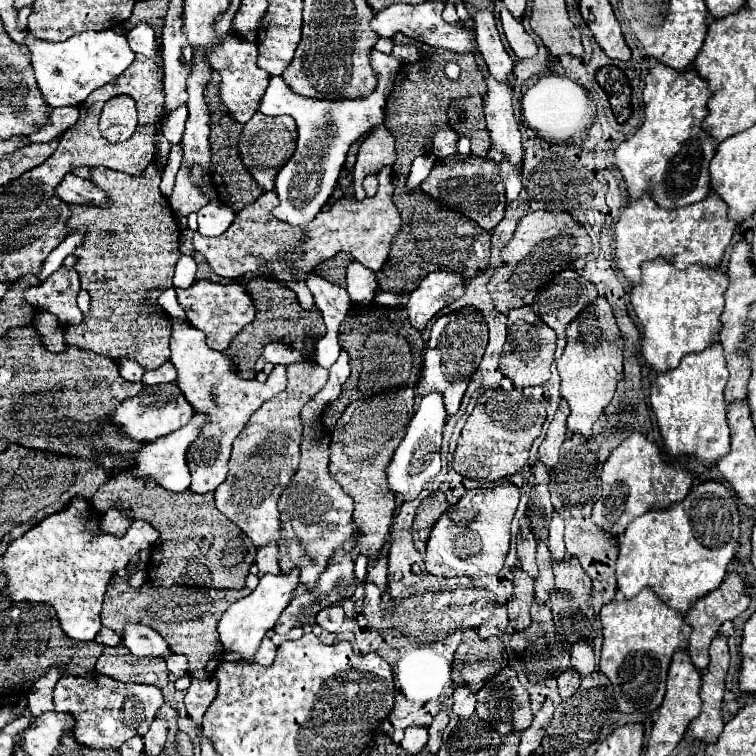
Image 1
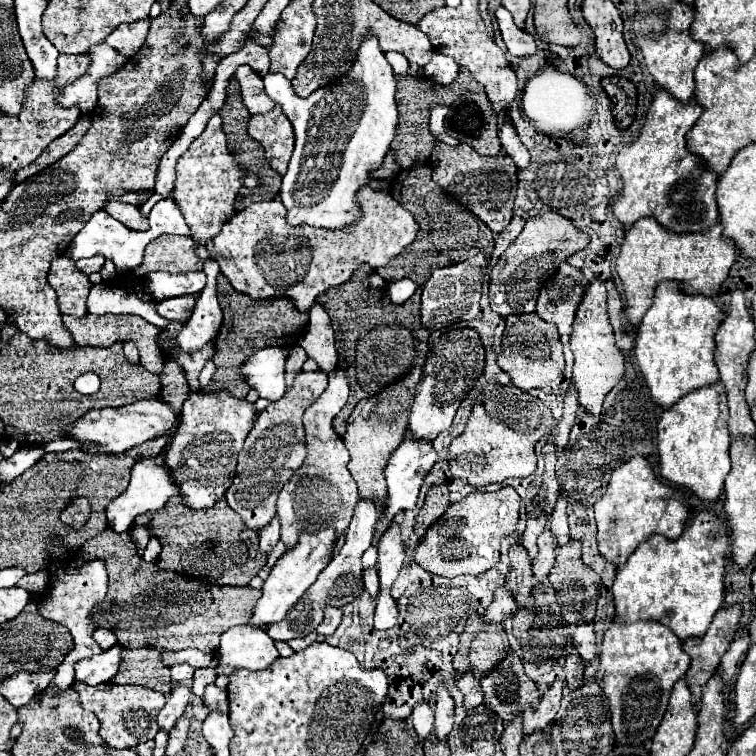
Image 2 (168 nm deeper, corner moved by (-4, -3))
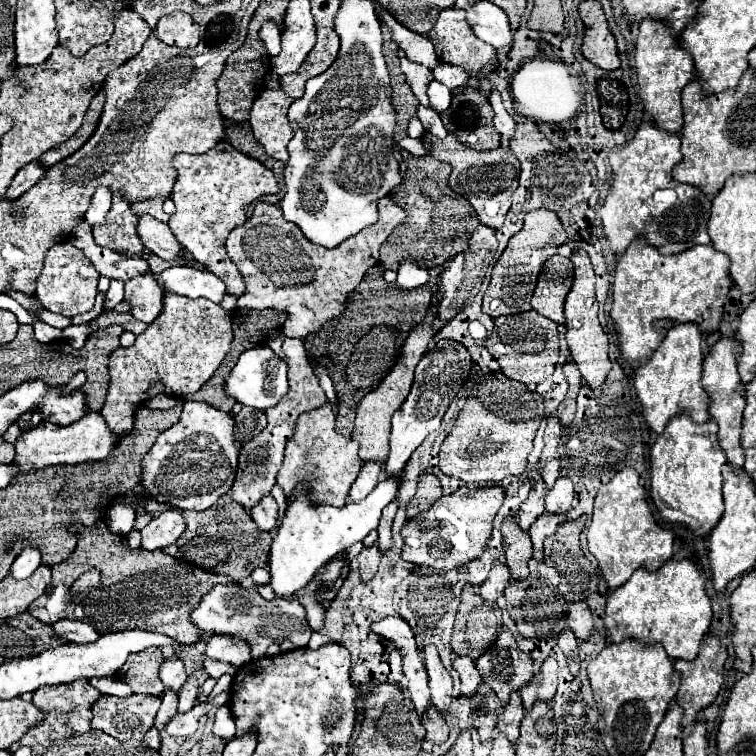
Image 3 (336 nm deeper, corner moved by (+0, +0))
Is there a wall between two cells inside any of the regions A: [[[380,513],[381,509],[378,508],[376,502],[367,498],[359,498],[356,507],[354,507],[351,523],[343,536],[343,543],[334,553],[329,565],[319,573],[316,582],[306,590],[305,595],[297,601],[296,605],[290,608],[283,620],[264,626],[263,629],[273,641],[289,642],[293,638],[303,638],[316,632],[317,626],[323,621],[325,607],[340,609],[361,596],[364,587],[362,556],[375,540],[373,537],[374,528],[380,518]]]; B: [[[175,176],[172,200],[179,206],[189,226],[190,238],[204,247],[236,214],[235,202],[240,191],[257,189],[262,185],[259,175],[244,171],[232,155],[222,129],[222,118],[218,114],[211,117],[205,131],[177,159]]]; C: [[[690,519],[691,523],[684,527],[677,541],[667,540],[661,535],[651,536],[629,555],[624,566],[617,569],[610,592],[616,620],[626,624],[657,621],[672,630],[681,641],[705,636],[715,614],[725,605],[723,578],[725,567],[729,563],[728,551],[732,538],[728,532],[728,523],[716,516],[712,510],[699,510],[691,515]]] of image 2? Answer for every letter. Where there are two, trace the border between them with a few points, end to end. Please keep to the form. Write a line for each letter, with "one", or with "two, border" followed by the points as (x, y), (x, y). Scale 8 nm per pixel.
A: one
B: one
C: one

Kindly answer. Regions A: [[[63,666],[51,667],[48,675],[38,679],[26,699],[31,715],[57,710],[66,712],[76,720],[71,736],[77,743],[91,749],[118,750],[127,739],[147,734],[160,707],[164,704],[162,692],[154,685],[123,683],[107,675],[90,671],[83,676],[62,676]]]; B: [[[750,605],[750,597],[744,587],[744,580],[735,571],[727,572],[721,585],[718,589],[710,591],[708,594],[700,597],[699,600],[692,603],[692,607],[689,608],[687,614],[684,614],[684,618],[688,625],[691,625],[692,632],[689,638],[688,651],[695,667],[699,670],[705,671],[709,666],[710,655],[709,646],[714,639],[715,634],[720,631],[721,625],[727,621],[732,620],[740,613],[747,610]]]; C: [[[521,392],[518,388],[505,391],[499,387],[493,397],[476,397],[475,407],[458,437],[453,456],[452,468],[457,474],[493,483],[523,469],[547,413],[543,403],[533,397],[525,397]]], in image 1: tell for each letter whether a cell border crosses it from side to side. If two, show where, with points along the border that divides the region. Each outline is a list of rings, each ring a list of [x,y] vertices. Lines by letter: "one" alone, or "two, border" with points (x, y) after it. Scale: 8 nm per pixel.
A: two, border (61, 675), (52, 690), (54, 709)
B: one
C: one

